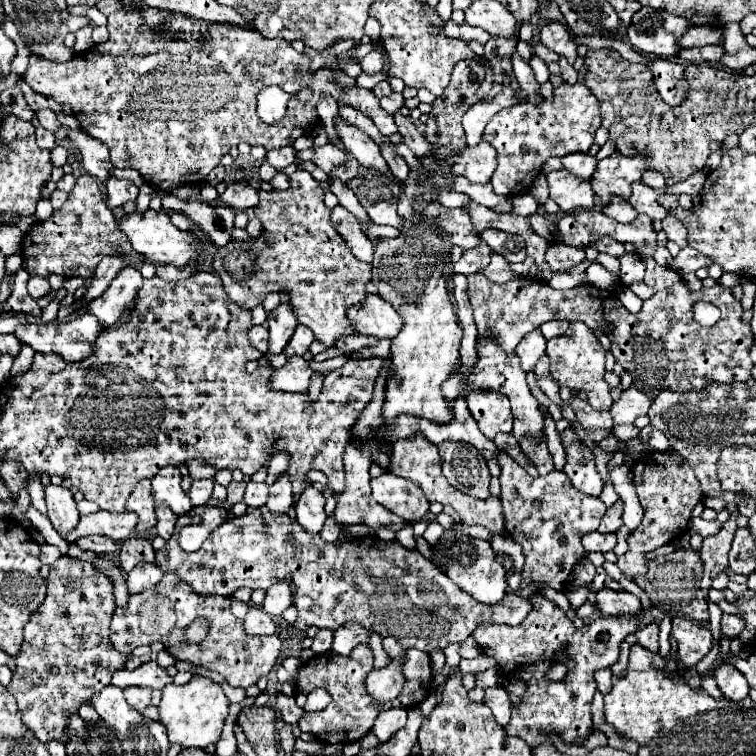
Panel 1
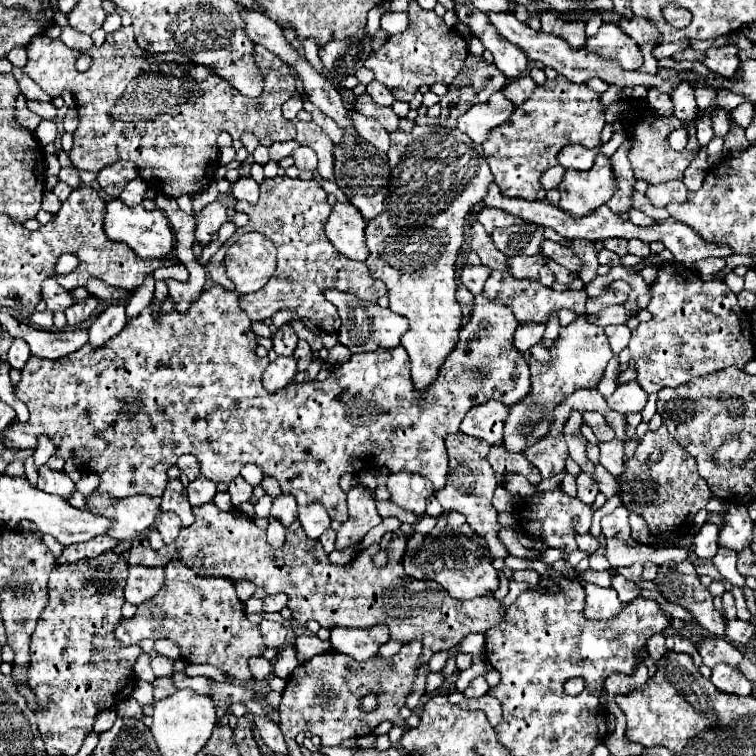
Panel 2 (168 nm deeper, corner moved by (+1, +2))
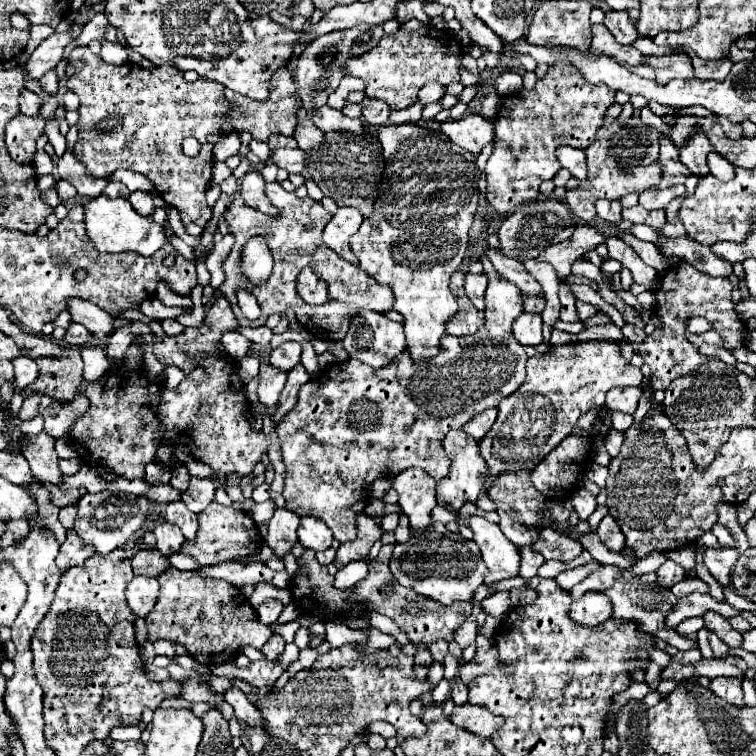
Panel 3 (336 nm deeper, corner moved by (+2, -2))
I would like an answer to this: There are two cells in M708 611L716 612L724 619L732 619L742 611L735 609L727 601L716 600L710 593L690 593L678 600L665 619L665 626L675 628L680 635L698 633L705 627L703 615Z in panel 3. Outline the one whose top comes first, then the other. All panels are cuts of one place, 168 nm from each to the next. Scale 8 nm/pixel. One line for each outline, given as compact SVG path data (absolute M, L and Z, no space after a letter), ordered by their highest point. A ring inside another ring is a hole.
M690 593L678 600L665 619L665 626L675 628L684 620L703 616L708 611L716 612L724 619L732 619L742 611L735 609L727 601L716 600L710 593Z
M698 616L696 618L691 618L684 620L683 623L679 623L677 627L675 627L675 631L678 631L680 635L690 635L694 633L698 633L700 629L705 627L703 616Z

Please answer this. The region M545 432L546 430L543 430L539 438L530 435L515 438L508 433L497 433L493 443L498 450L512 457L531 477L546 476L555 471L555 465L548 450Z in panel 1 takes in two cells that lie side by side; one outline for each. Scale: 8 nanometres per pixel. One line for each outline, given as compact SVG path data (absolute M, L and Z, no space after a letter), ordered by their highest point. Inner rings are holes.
M546 430L542 431L539 438L530 435L518 437L518 444L522 452L536 465L539 475L546 476L555 471L552 454L548 450Z
M497 433L493 438L493 443L497 445L498 450L507 454L507 456L512 457L520 467L531 475L531 477L536 478L539 476L538 469L536 465L526 457L522 452L520 444L518 444L517 438L514 435L508 433Z

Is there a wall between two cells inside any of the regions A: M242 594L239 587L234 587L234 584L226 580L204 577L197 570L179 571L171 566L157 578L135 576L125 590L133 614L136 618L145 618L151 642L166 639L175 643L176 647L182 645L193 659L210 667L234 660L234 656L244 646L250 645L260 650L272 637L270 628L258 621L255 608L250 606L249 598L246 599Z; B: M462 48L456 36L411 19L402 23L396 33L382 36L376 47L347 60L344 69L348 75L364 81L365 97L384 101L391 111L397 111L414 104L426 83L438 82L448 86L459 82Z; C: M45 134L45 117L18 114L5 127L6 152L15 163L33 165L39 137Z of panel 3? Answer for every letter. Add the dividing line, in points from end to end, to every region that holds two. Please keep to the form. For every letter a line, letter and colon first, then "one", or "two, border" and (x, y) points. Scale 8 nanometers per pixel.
A: two, border (157, 578), (159, 586), (158, 595), (152, 609), (145, 617)
B: one
C: one

